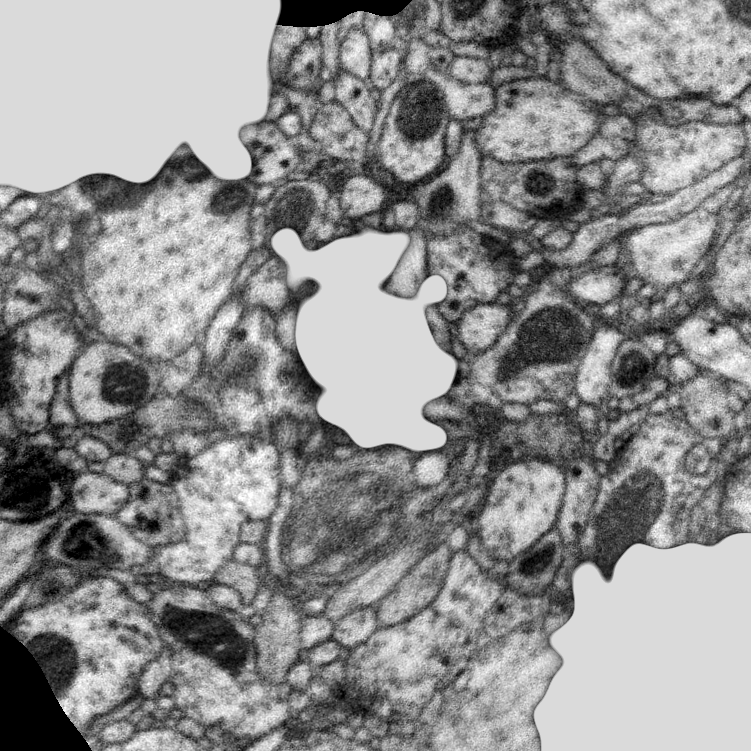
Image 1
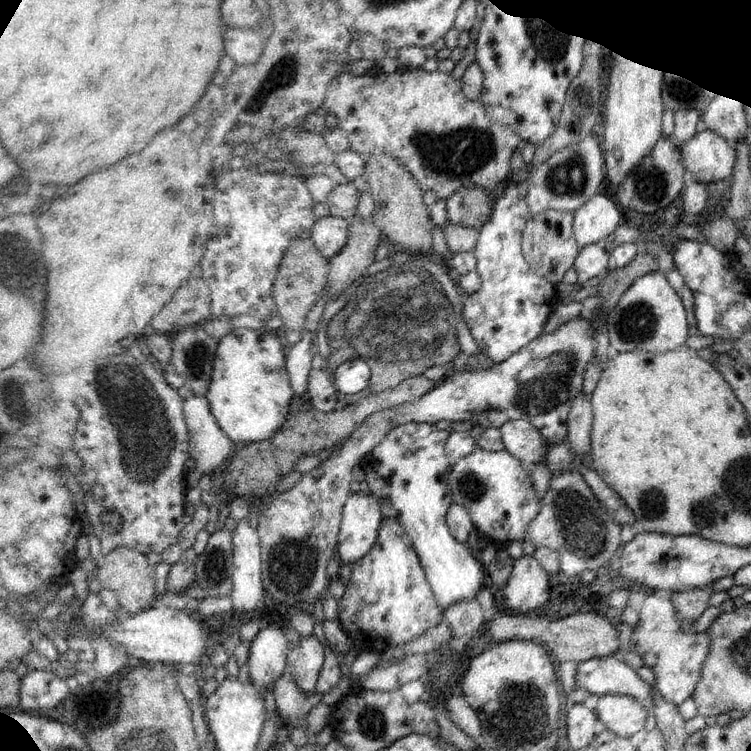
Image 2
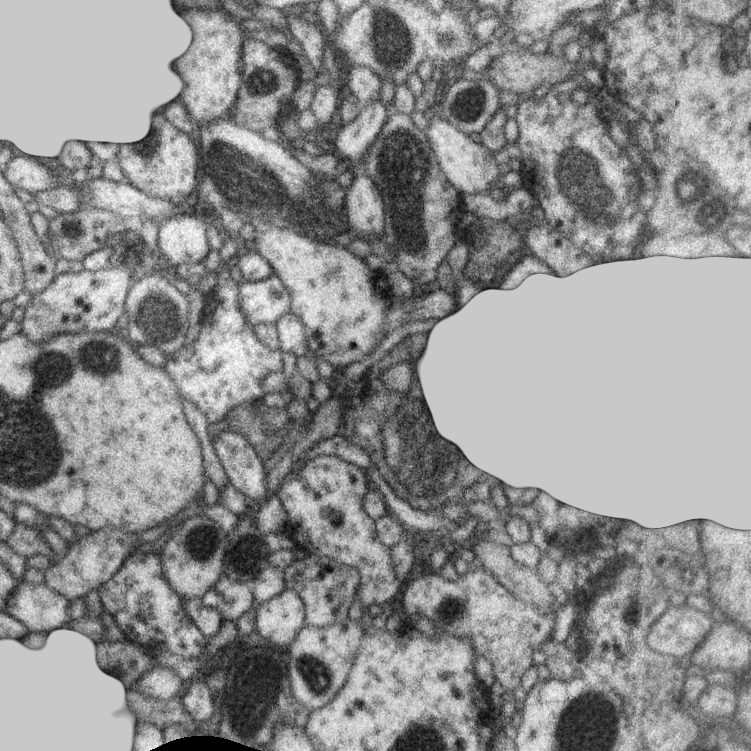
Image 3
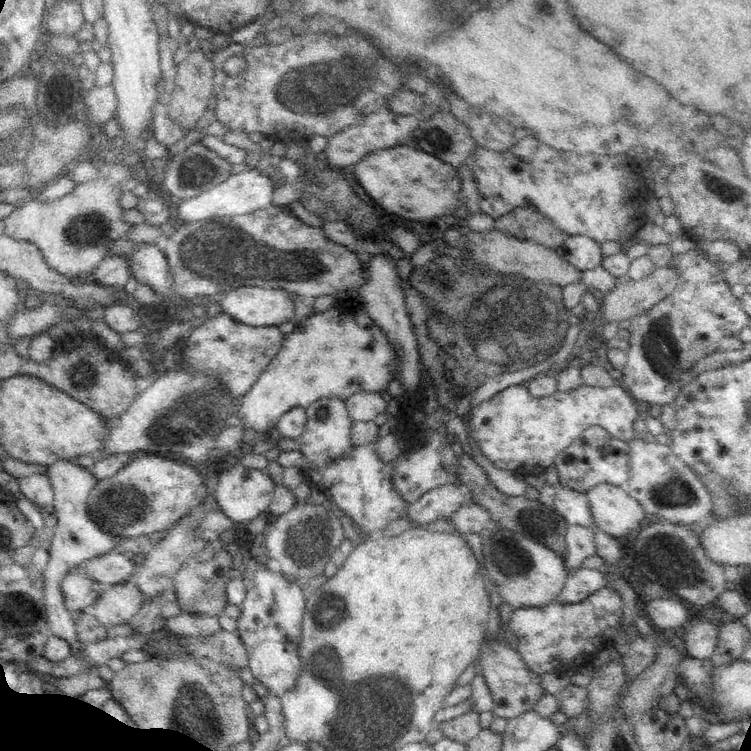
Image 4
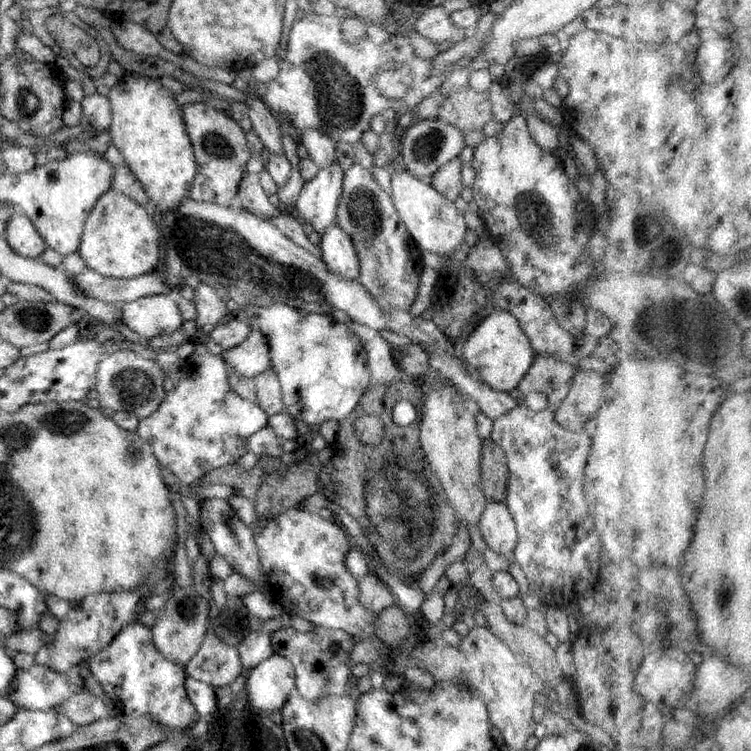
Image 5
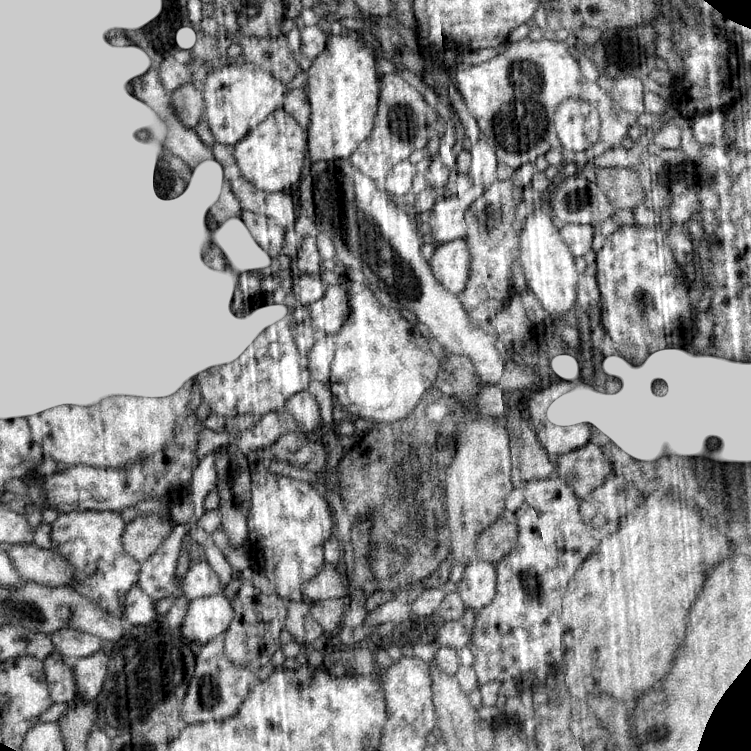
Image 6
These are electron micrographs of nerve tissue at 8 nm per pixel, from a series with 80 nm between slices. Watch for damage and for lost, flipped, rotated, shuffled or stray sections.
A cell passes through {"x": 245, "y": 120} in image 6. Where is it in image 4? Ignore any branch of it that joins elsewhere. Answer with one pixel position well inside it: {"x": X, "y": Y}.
{"x": 78, "y": 540}

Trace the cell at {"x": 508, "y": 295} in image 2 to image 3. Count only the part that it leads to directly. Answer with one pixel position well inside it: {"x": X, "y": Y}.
{"x": 324, "y": 500}

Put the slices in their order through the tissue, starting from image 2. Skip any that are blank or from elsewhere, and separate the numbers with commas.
2, 1, 4, 3, 5, 6

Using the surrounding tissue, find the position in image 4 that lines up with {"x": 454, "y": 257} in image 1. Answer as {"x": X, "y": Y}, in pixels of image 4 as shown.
{"x": 216, "y": 371}

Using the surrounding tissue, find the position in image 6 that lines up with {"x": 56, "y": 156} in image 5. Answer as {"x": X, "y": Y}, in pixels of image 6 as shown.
{"x": 251, "y": 59}

